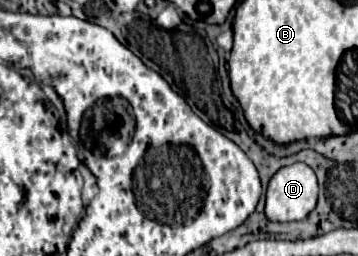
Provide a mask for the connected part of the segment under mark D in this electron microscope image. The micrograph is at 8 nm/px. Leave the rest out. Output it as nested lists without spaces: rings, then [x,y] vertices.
[[[305,163],[281,167],[267,185],[265,215],[269,221],[305,219],[317,205],[317,177]]]

